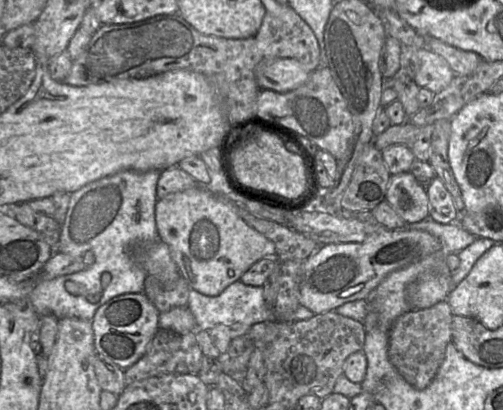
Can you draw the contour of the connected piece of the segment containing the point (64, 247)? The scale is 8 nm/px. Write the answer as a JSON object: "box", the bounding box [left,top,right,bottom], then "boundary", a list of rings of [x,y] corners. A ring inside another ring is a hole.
{"box":[30,170,161,321],"boundary":[[[161,170],[121,171],[95,180],[70,195],[65,222],[61,226],[58,252],[83,257],[90,251],[94,255],[94,262],[80,272],[37,281],[30,299],[39,316],[91,321],[97,309],[112,298],[143,293],[147,274],[141,264],[135,261],[133,249],[140,244],[159,240],[155,206],[160,175]],[[68,281],[79,284],[83,294],[69,293],[65,287]]]}

